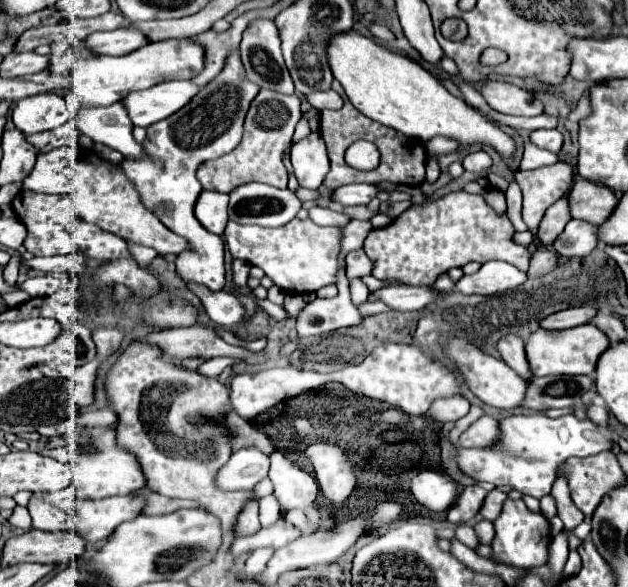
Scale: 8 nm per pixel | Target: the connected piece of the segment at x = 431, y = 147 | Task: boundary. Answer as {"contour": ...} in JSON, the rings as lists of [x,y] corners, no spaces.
{"contour":[[[436,136],[436,138],[428,140],[424,146],[426,146],[426,152],[428,152],[428,154],[434,154],[434,156],[452,154],[452,152],[458,150],[458,142],[446,140],[446,138],[442,138],[442,136]]]}

